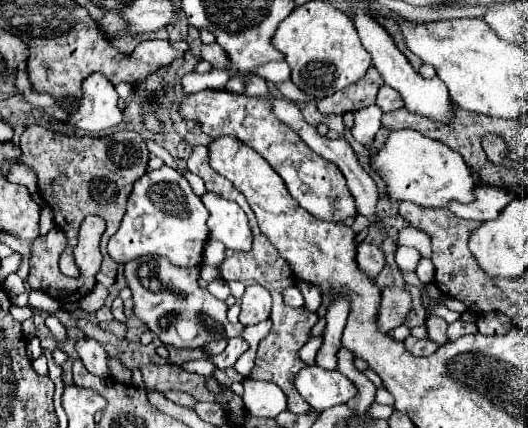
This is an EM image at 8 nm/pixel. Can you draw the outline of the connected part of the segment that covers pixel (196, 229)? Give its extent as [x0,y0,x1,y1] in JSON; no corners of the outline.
[107,165,209,267]

